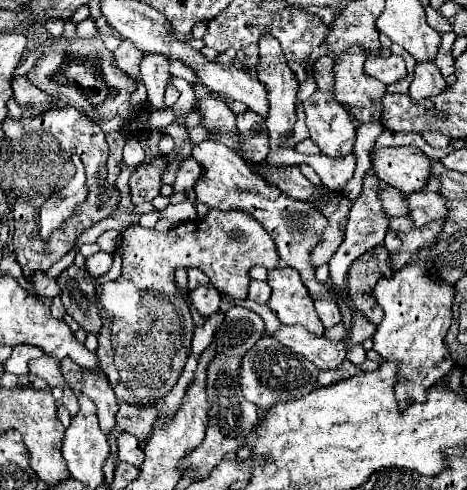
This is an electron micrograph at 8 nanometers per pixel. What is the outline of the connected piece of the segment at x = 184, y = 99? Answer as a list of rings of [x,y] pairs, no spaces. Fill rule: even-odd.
[[[170,77],[170,83],[180,91],[180,99],[174,103],[174,111],[176,111],[176,123],[193,127],[201,125],[203,116],[194,112],[194,105],[192,105],[192,85],[180,77]]]

